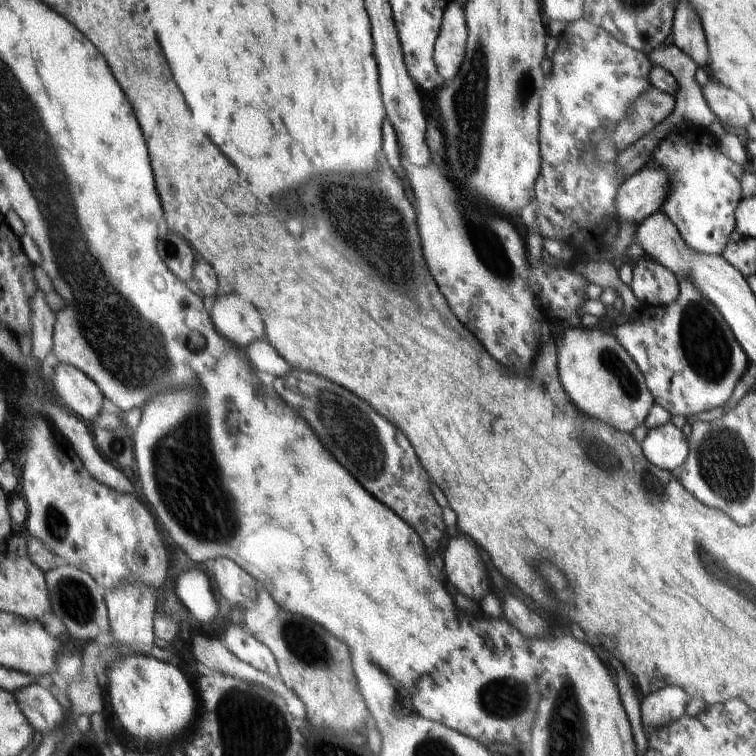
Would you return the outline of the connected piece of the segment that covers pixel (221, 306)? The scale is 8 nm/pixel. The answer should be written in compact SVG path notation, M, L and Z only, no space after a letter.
M234 294L214 298L209 315L216 330L241 351L256 340L266 340L258 310Z

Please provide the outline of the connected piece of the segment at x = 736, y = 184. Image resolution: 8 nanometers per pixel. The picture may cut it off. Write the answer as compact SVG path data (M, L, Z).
M713 133L665 135L654 150L652 164L664 170L664 174L668 174L670 178L670 190L660 206L660 212L664 212L674 223L690 250L708 256L721 256L721 252L730 241L730 233L736 229L735 210L742 200L742 168L722 152L719 140Z

